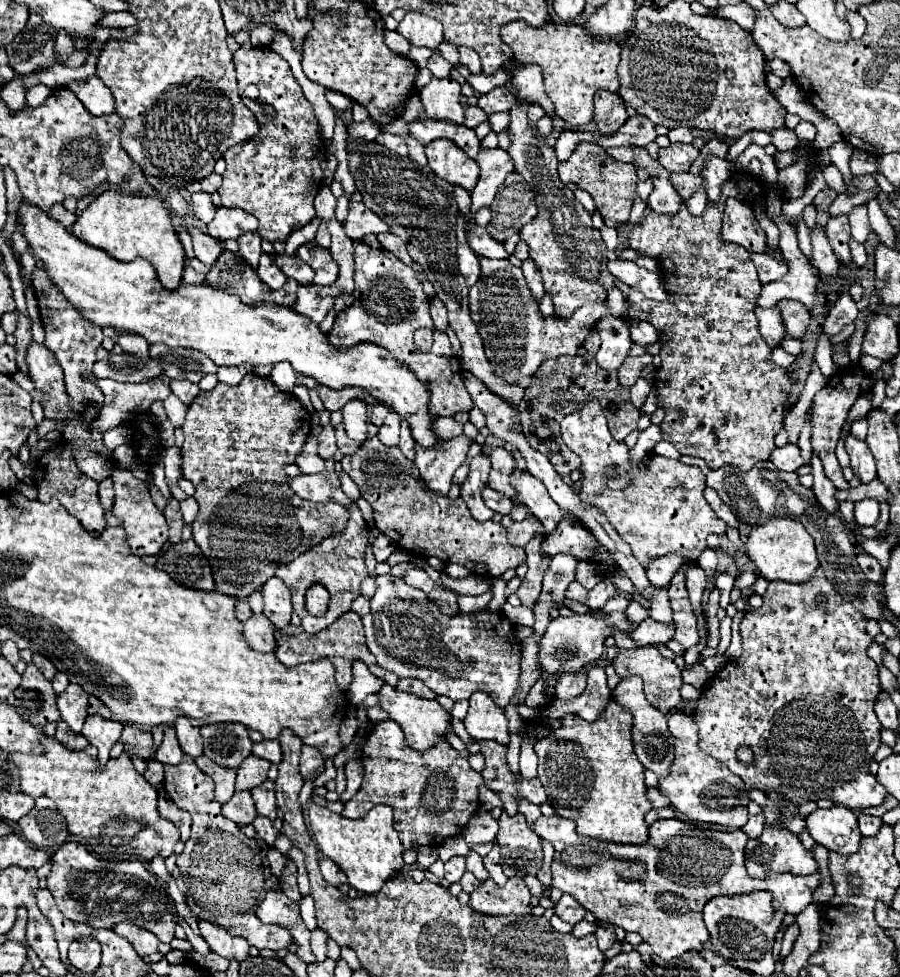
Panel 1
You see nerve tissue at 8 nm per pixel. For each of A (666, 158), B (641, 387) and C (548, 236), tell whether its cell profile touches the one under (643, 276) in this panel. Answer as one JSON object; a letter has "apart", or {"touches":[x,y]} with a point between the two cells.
{"A":"apart","B":"apart","C":{"touches":[609,270]}}

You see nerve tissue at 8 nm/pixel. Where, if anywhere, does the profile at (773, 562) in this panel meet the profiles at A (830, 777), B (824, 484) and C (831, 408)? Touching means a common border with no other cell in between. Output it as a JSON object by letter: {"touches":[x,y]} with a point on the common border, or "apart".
{"A":{"touches":[794,582]},"B":"apart","C":"apart"}

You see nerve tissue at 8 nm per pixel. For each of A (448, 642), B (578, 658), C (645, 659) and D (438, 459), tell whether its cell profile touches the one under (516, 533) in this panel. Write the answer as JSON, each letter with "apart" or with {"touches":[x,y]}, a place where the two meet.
{"A":"apart","B":"apart","C":"apart","D":"apart"}

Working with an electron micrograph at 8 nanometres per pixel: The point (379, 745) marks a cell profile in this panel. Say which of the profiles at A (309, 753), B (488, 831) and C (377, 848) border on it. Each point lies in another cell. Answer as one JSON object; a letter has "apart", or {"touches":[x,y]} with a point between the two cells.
{"A":"apart","B":{"touches":[467,821]},"C":{"touches":[392,820]}}

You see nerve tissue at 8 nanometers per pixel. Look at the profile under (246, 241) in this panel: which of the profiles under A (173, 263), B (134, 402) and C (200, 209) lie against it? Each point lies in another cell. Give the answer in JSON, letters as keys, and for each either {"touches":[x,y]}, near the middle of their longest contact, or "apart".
{"A":"apart","B":"apart","C":"apart"}

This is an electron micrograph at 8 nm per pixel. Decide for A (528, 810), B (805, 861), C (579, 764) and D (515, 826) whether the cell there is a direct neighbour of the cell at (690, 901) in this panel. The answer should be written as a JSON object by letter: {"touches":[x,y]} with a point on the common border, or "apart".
{"A":{"touches":[535,820]},"B":{"touches":[759,877]},"C":{"touches":[602,838]},"D":{"touches":[535,833]}}

